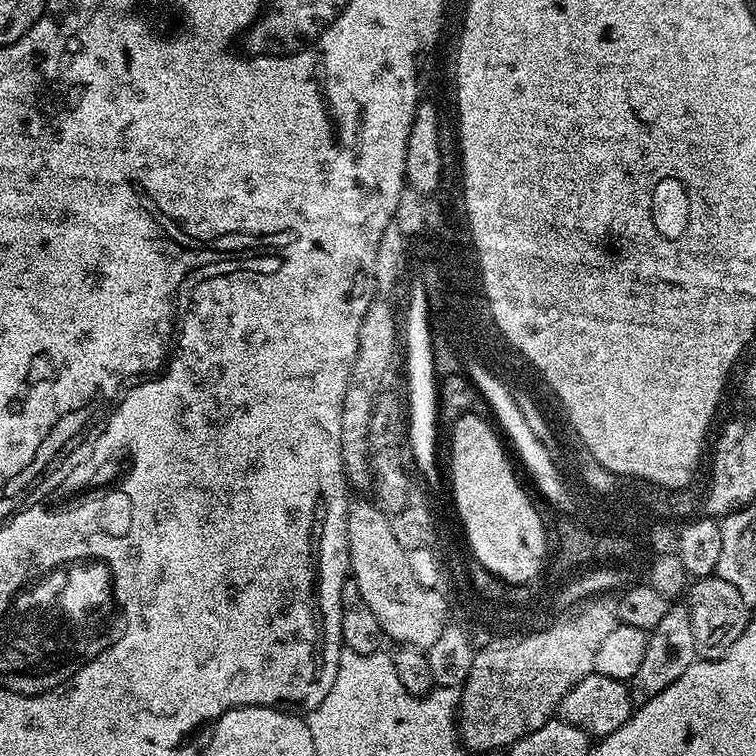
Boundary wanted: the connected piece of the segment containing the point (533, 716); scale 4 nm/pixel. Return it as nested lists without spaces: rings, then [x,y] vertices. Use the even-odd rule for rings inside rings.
[[[589,608],[592,616],[580,616],[574,620],[576,626],[559,626],[546,632],[546,644],[532,644],[524,640],[524,644],[492,644],[477,647],[472,653],[472,665],[466,682],[460,692],[458,705],[458,731],[460,742],[469,753],[492,752],[495,748],[507,750],[526,734],[538,730],[547,720],[556,716],[556,707],[562,698],[582,678],[586,678],[594,670],[594,654],[598,654],[598,646],[602,646],[610,634],[611,616],[604,608]]]

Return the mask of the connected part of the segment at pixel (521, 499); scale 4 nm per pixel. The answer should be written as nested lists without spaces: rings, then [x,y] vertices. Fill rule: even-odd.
[[[464,416],[451,425],[452,428],[452,491],[451,499],[459,498],[462,522],[468,524],[470,547],[476,548],[478,562],[483,562],[486,570],[500,572],[507,580],[528,580],[532,572],[540,569],[540,557],[548,557],[548,536],[544,533],[544,520],[538,509],[532,505],[530,497],[524,493],[522,485],[516,481],[516,472],[504,453],[501,437],[497,429],[483,416]]]

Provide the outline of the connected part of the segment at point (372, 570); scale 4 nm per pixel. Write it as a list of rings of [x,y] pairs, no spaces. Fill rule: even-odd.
[[[353,499],[348,506],[348,566],[351,579],[358,582],[366,606],[374,610],[378,626],[396,646],[407,646],[412,650],[427,650],[434,646],[438,634],[446,626],[448,603],[445,600],[422,594],[421,588],[412,585],[415,574],[412,571],[413,561],[394,536],[392,521],[380,520],[383,512],[375,503],[368,500]]]

